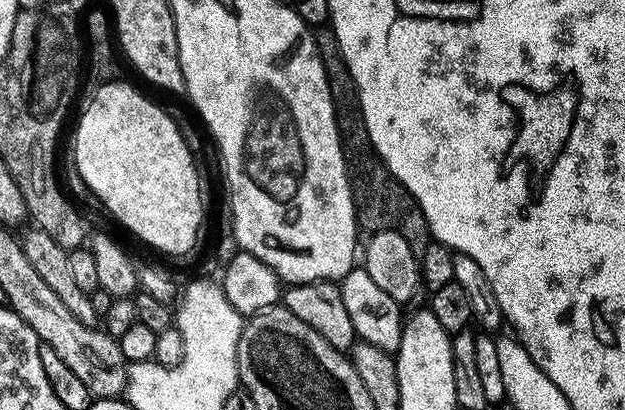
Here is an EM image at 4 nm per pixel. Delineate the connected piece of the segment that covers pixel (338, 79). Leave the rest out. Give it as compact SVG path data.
M326 25L317 28L314 40L320 53L320 61L324 65L324 73L328 77L330 100L334 103L338 136L342 142L346 162L346 176L350 182L350 196L354 202L354 218L358 220L359 228L366 233L375 231L400 233L400 237L408 241L414 254L420 257L432 242L430 226L426 224L424 213L412 197L412 193L408 193L406 186L391 173L368 137L368 129L362 121L358 86L354 83L352 73L344 61L340 41L336 41L336 33Z

